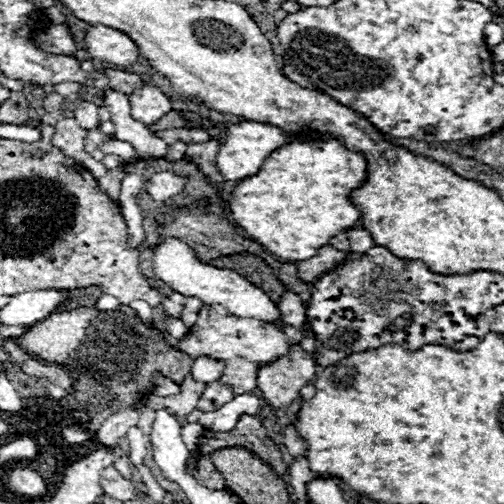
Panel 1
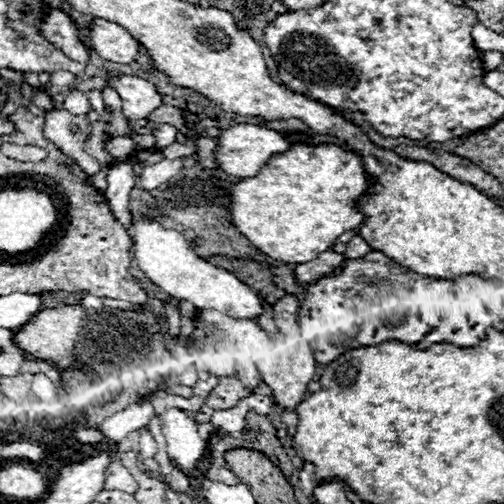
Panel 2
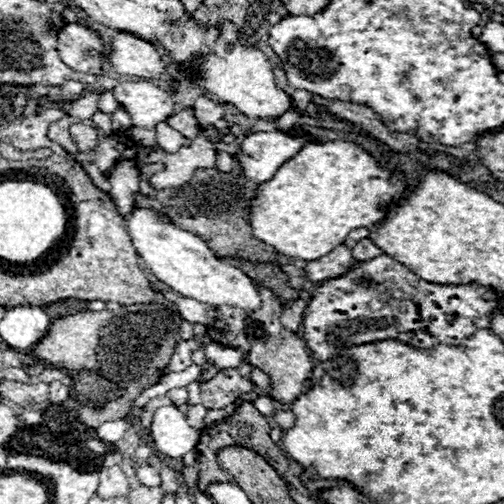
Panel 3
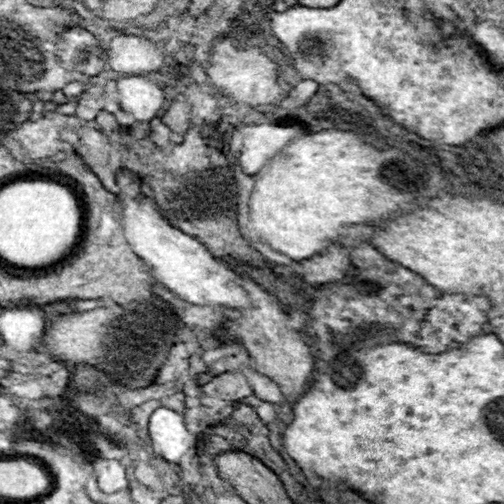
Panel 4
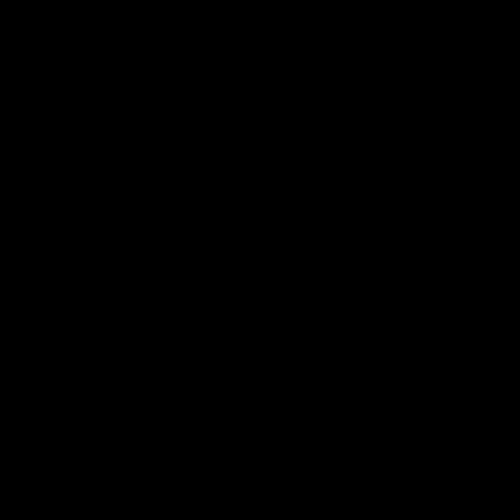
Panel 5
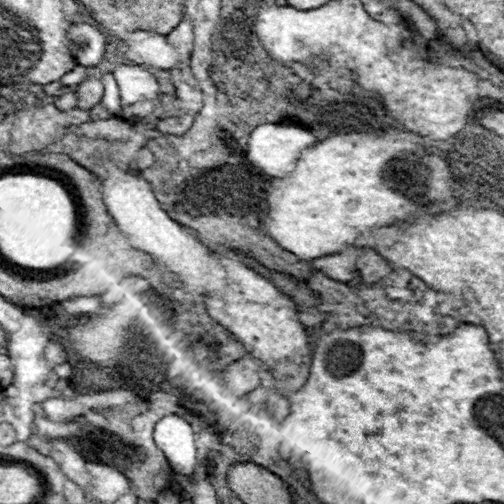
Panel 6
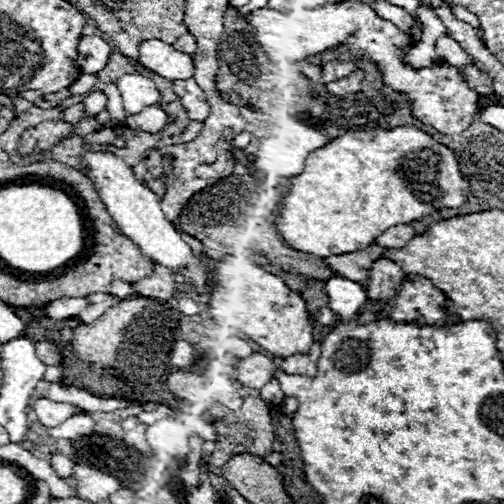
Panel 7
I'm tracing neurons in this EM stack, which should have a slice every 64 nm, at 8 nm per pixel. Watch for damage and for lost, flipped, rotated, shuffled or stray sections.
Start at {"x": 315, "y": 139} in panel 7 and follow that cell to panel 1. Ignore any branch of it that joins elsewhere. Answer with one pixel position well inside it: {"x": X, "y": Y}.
{"x": 244, "y": 147}

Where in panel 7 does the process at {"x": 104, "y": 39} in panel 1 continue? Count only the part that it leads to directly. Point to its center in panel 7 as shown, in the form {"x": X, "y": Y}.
{"x": 154, "y": 55}

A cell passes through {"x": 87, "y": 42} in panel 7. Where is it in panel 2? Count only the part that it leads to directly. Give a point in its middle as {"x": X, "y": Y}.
{"x": 58, "y": 30}

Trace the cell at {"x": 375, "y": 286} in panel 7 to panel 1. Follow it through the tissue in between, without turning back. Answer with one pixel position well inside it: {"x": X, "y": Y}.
{"x": 360, "y": 240}

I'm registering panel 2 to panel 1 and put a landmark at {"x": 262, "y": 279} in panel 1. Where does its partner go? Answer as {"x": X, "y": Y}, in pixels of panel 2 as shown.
{"x": 254, "y": 279}

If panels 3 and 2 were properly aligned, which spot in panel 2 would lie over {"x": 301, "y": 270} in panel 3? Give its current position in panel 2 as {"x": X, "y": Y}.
{"x": 295, "y": 273}

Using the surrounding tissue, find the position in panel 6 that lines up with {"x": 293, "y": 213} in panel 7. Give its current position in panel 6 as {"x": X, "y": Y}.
{"x": 286, "y": 215}

